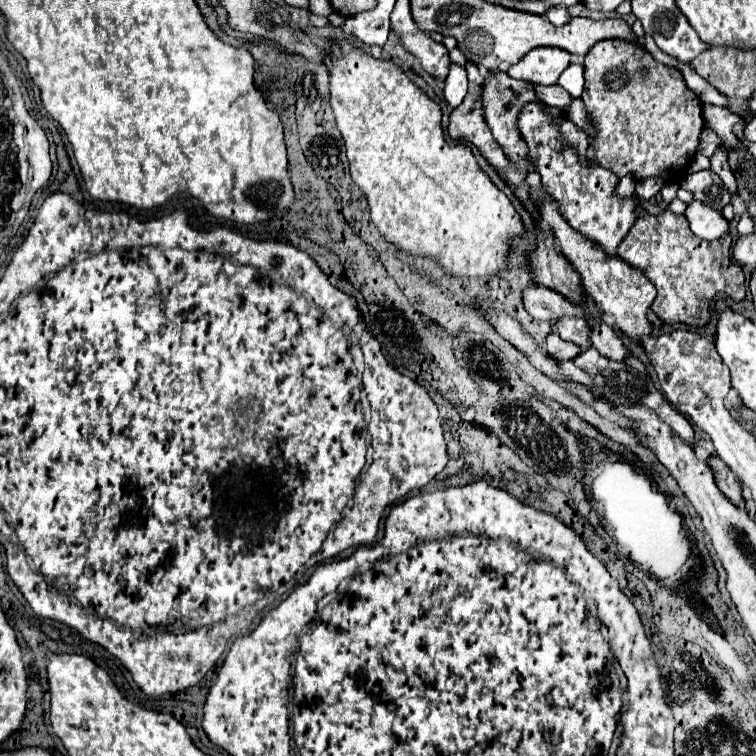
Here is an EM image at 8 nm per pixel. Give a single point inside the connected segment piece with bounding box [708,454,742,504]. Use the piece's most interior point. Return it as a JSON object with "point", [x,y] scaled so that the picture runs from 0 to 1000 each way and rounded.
{"point":[962,638]}

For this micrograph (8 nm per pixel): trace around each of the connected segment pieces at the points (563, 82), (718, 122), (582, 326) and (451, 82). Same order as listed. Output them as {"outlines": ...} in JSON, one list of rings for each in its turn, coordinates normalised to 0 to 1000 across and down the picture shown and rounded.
{"outlines":[[[[754,85],[749,90],[749,95],[738,103],[735,111],[743,114],[746,119],[751,119],[759,130],[767,130],[770,119],[772,119],[772,93],[770,93],[770,87],[767,85]]],[[[934,138],[931,140],[931,159],[934,159],[934,167],[939,167],[944,175],[950,175],[966,193],[979,193],[976,183],[968,177],[968,167],[974,161],[984,161],[979,153],[968,151],[958,140]]],[[[743,421],[743,423],[733,423],[730,431],[743,450],[759,452],[770,463],[775,463],[780,458],[780,452],[778,452],[780,434],[772,421]]],[[[598,85],[595,90],[595,98],[590,103],[590,114],[587,114],[587,130],[593,135],[595,143],[603,143],[614,127],[616,127],[616,119],[619,119],[619,106],[616,106],[616,93]]]]}

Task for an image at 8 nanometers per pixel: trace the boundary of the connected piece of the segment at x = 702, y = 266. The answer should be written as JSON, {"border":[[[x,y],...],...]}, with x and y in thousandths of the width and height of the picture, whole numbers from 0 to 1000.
{"border":[[[847,272],[844,280],[847,286],[841,296],[817,328],[817,341],[836,354],[849,357],[852,365],[868,378],[870,392],[865,397],[865,413],[878,429],[910,429],[929,434],[937,429],[942,402],[950,392],[968,394],[971,399],[984,397],[984,360],[966,339],[966,310],[937,320],[918,312],[910,302],[910,291],[899,283],[881,278],[860,286]]]}

